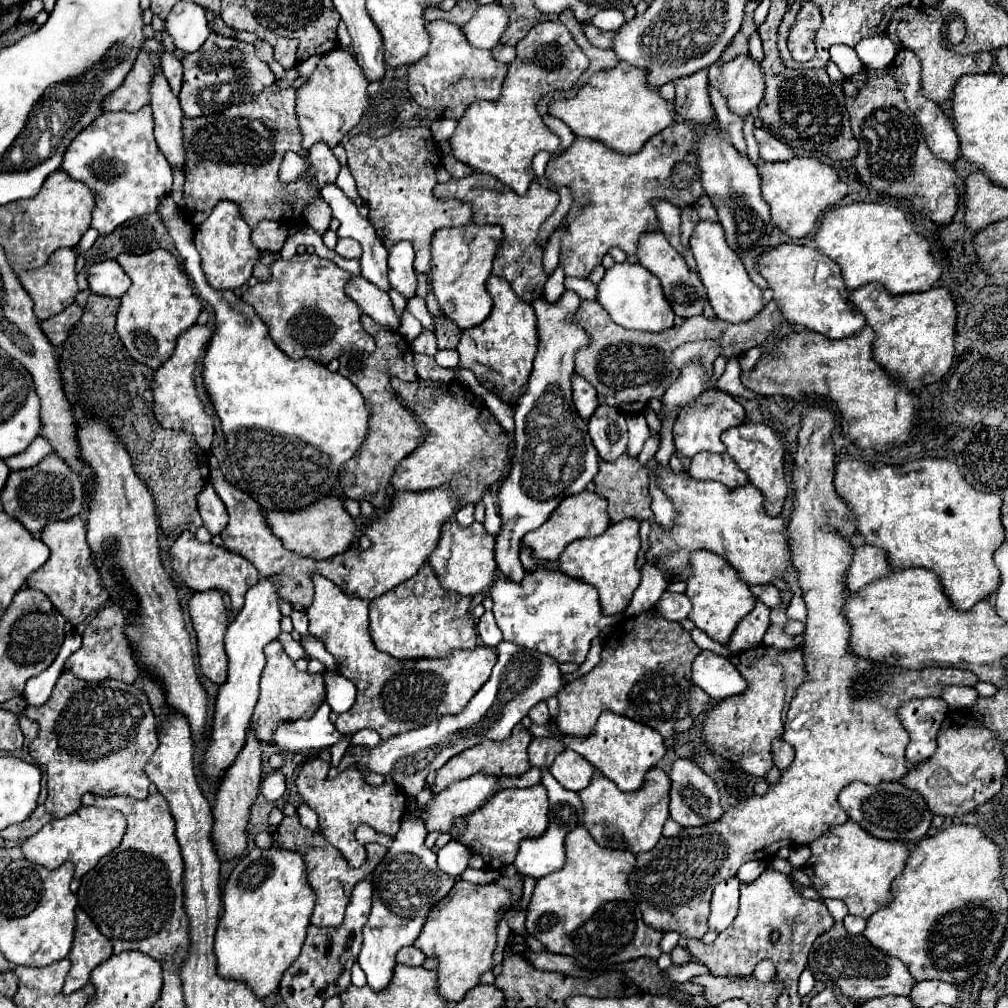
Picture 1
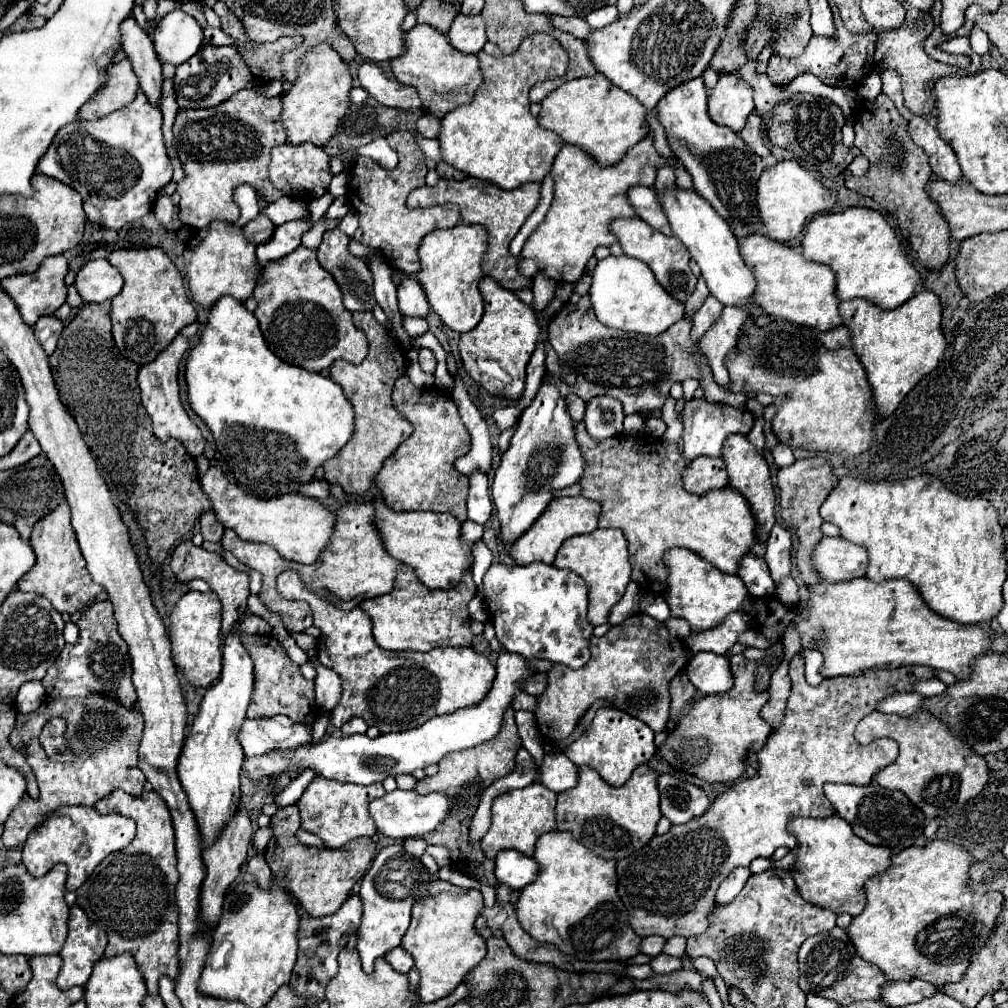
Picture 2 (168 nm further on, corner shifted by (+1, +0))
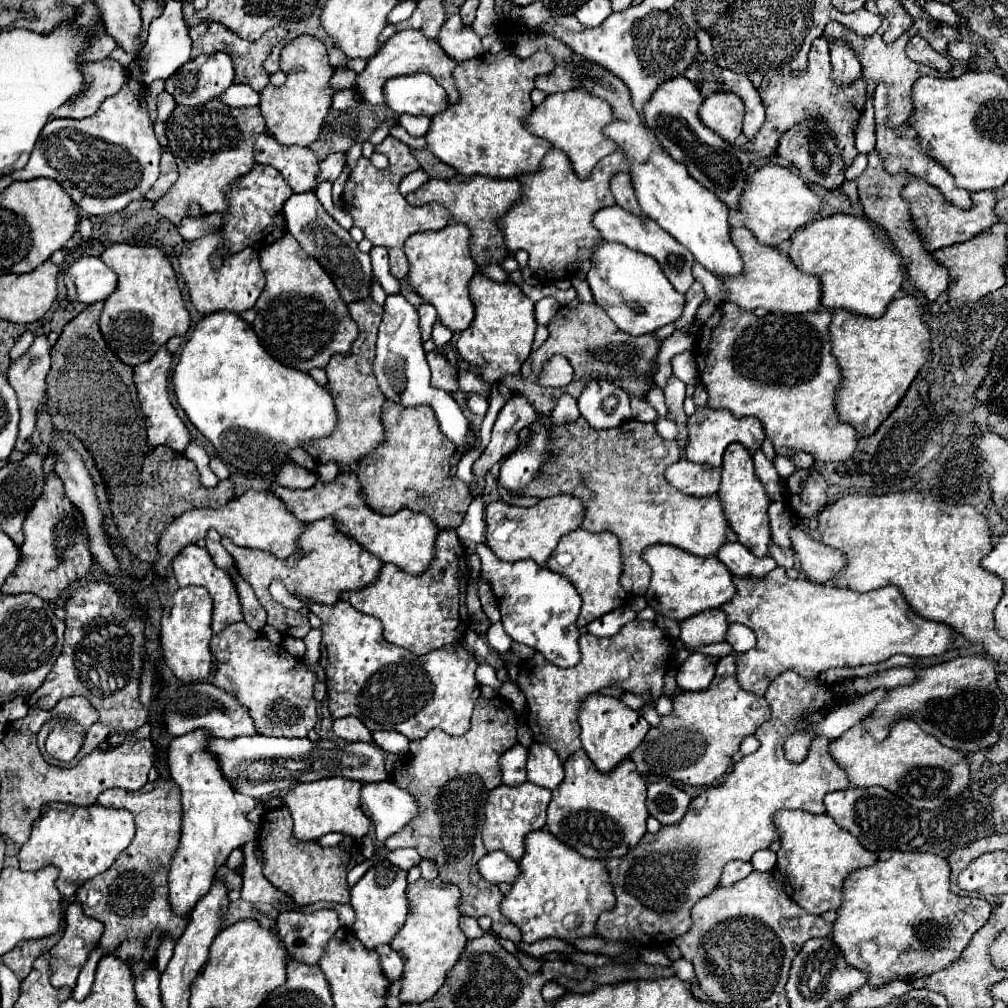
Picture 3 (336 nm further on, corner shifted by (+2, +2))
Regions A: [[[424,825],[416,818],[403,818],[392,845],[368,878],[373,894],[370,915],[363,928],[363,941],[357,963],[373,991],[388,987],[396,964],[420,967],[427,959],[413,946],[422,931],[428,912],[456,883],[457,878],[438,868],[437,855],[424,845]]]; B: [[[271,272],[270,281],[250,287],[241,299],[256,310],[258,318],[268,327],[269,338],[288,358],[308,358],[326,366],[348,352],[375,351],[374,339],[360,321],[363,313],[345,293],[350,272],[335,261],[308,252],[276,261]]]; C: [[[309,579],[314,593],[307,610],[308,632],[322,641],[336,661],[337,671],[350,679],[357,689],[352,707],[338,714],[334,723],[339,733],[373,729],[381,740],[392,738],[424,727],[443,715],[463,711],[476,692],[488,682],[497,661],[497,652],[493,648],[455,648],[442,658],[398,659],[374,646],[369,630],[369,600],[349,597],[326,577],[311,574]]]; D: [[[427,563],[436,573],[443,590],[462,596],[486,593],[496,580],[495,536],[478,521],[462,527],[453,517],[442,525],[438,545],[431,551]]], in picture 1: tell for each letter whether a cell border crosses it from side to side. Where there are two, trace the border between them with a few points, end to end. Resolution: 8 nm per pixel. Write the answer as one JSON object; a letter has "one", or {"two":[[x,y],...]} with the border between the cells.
{"A":{"two":[[412,946],[405,945],[395,955],[397,963]]},"B":"one","C":"one","D":"one"}

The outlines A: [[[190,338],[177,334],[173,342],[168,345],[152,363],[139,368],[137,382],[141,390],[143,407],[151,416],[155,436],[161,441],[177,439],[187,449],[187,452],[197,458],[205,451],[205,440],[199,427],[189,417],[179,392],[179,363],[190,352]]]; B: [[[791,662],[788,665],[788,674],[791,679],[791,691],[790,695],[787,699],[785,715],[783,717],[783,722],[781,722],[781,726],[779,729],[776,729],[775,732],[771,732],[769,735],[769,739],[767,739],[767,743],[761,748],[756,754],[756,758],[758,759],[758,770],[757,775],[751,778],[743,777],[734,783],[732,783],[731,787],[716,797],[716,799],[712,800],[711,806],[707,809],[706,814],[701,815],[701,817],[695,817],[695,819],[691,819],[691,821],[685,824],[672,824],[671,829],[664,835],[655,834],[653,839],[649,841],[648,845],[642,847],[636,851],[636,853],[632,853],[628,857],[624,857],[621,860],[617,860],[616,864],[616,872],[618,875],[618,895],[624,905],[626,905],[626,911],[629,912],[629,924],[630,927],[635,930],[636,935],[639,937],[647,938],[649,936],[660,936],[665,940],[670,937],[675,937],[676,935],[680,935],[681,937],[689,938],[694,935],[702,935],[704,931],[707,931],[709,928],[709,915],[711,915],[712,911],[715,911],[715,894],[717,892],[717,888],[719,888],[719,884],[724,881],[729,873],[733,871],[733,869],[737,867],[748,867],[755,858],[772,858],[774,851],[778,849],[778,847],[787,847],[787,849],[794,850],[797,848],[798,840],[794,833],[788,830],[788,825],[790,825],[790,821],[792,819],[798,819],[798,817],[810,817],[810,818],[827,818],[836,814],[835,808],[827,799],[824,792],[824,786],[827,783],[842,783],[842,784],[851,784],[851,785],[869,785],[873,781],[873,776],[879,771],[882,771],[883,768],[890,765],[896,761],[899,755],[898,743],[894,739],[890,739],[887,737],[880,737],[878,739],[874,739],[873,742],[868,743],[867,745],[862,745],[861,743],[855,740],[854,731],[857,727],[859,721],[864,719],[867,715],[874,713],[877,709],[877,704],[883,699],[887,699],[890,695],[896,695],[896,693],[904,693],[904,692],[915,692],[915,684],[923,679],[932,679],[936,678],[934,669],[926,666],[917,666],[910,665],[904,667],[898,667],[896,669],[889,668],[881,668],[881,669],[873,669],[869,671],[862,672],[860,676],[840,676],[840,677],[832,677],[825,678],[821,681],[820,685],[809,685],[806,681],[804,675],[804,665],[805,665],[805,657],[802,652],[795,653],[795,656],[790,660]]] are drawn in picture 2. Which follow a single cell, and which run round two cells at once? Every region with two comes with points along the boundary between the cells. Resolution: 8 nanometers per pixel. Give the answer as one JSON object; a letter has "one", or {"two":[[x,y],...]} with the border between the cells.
{"A":"one","B":"one"}

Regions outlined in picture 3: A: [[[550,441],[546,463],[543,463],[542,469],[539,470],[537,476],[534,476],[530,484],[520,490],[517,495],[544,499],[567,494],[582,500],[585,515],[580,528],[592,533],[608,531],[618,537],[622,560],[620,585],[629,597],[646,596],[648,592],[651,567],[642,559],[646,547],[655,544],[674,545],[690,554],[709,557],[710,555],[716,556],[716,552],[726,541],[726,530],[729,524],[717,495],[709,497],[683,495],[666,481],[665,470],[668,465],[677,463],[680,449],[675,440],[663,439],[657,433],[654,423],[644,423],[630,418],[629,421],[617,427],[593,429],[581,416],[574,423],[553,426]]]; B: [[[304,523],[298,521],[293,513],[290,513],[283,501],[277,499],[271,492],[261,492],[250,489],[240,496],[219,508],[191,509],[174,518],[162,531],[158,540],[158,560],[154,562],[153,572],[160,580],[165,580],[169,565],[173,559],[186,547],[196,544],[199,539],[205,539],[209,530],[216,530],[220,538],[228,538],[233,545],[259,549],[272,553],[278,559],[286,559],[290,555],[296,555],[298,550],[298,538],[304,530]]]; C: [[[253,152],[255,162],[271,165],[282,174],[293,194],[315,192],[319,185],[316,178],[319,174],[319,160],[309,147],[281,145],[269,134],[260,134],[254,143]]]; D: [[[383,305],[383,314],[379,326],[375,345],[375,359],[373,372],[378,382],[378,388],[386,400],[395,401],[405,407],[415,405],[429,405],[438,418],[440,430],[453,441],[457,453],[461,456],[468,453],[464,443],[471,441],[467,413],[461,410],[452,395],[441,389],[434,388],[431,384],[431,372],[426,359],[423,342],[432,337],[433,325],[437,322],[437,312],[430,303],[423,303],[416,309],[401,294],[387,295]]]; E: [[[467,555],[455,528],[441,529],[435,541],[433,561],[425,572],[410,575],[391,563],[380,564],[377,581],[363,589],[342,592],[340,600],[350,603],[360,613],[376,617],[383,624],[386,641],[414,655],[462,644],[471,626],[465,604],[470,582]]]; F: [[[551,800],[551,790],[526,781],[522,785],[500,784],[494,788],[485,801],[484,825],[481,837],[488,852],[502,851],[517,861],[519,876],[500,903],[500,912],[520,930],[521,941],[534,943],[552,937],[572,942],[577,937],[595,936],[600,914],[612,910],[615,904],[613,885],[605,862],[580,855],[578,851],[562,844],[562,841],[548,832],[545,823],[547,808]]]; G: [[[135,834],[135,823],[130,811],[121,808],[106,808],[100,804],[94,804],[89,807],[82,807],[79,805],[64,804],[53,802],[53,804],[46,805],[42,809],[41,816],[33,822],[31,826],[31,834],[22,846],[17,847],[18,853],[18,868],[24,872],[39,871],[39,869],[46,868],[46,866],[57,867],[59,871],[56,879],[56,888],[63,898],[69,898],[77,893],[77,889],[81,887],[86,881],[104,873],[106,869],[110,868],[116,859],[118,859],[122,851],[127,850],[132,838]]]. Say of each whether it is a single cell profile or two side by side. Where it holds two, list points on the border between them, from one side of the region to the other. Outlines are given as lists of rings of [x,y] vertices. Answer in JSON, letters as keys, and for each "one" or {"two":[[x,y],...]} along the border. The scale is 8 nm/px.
{"A":"one","B":"one","C":"one","D":{"two":[[417,309],[418,328],[420,338],[423,341]]},"E":"one","F":{"two":[[545,827],[533,830],[524,839],[524,851],[517,862]]},"G":"one"}

